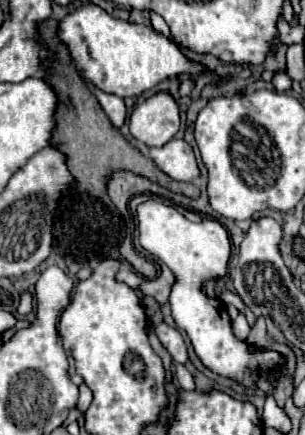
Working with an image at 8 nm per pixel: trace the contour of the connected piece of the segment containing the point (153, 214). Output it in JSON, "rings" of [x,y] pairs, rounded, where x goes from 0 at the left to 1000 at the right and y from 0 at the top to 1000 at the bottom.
{"rings":[[[505,460],[466,464],[446,487],[452,487],[459,561],[492,584],[505,584],[538,607],[551,607],[584,639],[557,676],[564,731],[577,749],[616,768],[649,828],[715,864],[767,874],[774,883],[800,883],[820,897],[839,897],[846,869],[859,860],[905,855],[925,841],[931,832],[925,814],[911,814],[905,805],[859,805],[813,791],[807,782],[787,782],[780,837],[774,837],[774,772],[761,763],[761,736],[721,690],[682,685],[656,667],[669,644],[741,634],[748,575],[754,575],[754,547],[741,524],[695,501],[669,501],[656,515],[623,510],[570,474]]]}

